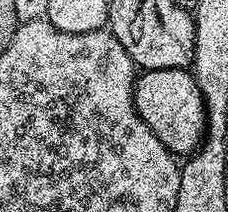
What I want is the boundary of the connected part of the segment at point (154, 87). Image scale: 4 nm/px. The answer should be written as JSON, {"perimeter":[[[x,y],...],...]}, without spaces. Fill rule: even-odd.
{"perimeter":[[[148,69],[137,74],[134,106],[148,123],[152,135],[175,155],[189,155],[199,148],[206,136],[206,108],[200,87],[190,69]]]}

